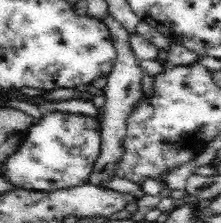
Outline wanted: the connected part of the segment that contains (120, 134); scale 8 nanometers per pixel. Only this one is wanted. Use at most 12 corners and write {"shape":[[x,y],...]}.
{"shape":[[104,17],[117,61],[103,89],[101,151],[89,183],[107,188],[143,99],[131,33]]}

